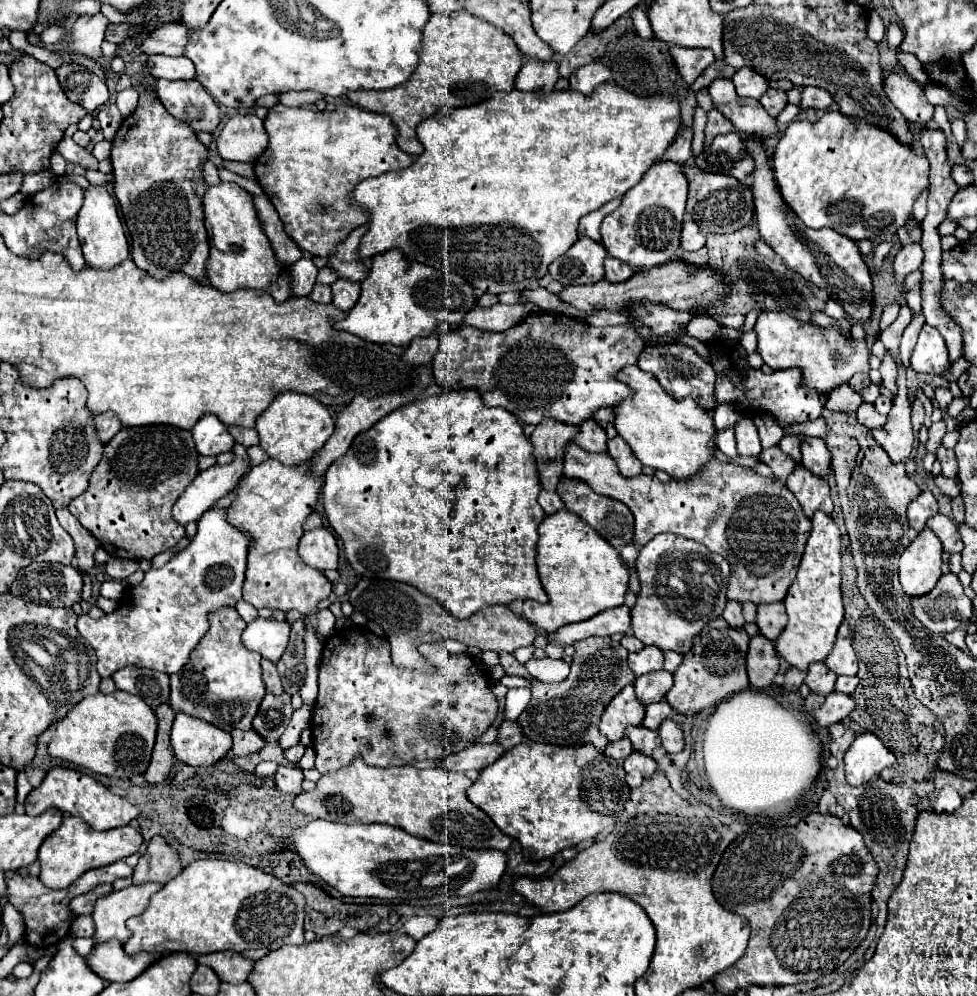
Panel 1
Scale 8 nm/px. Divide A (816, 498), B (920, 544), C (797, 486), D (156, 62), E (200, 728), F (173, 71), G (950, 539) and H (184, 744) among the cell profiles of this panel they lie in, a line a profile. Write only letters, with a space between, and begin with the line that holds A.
A C
B
D F
E H
G

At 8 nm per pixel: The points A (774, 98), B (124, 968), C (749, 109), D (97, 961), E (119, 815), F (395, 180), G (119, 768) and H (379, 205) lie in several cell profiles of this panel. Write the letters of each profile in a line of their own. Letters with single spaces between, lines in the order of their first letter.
A
B D
C
E
F H
G

